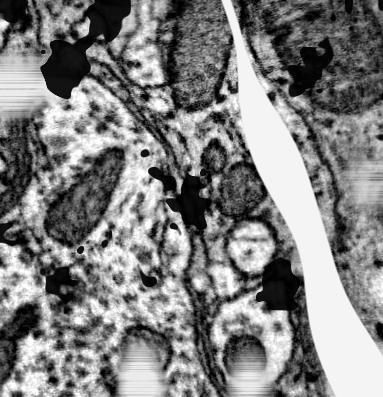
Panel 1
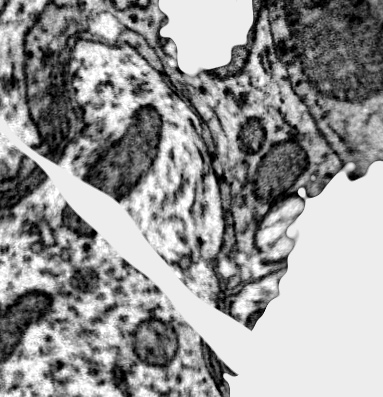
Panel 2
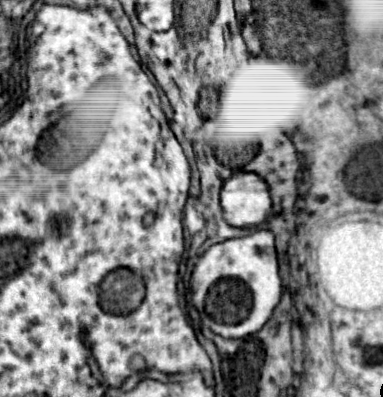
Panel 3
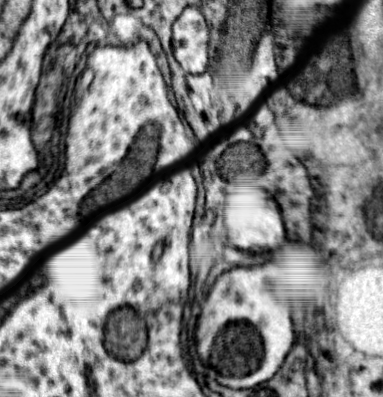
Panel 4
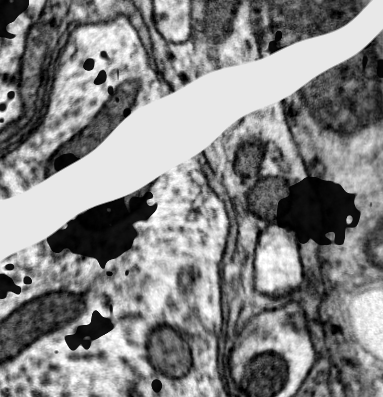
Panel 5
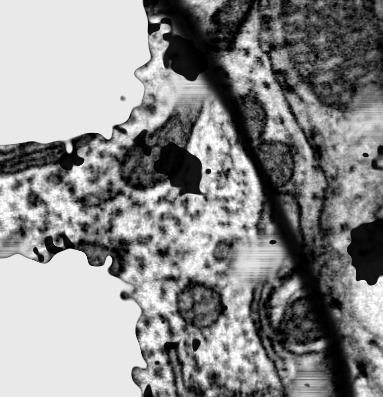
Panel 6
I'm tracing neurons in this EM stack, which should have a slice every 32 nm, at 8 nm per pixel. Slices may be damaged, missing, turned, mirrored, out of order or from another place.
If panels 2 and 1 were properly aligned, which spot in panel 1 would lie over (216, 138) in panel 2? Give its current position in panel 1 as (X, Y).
(181, 161)

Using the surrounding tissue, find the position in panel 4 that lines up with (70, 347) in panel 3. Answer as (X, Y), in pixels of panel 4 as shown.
(75, 381)

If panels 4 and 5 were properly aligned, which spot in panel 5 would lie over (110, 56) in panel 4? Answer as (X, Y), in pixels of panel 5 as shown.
(91, 33)

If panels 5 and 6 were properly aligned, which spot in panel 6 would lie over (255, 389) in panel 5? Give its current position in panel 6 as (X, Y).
(294, 331)

